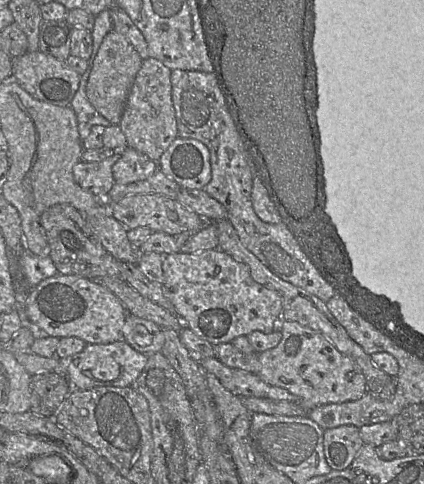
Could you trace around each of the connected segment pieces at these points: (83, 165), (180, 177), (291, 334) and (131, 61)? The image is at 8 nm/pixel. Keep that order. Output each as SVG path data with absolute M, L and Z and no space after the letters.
M114 150L114 154L100 162L80 160L73 168L73 176L78 185L105 200L115 184L112 166L121 158L123 150Z
M178 136L158 160L159 169L186 189L204 189L210 182L210 151L201 141Z
M280 320L278 329L282 333L279 344L259 353L261 369L258 375L265 382L288 390L298 398L300 404L307 410L325 404L356 401L368 393L365 377L356 363L341 353L323 334L298 322L286 320Z
M112 29L103 38L103 41L101 42L93 61L92 69L86 86L86 94L93 107L111 124L117 125L122 119L130 89L136 74L141 67L142 61L143 59L140 57L139 53L123 34Z

